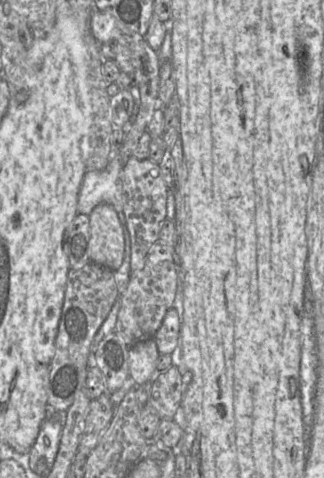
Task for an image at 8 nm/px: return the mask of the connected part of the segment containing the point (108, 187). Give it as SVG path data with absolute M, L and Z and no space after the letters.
M112 152L103 170L86 172L78 194L77 213L88 215L97 205L107 203L117 212L121 225L126 224L120 181L122 168L118 152Z

